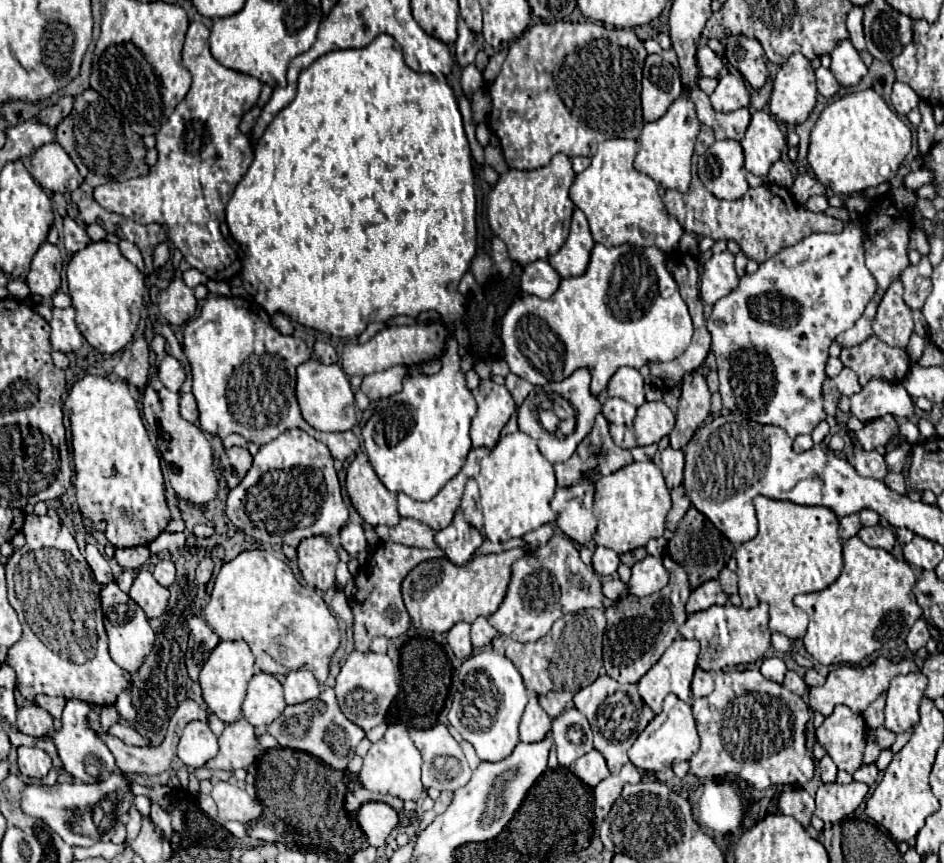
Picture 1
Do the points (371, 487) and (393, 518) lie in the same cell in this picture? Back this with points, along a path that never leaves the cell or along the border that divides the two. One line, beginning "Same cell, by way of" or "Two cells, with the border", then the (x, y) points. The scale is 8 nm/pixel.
Same cell, by way of (381, 512)

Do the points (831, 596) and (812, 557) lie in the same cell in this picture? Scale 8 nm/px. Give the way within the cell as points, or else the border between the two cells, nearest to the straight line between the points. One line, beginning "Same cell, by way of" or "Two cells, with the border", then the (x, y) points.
Two cells, with the border (800, 594), (820, 592), (825, 590), (827, 586), (831, 586), (843, 571), (843, 557)

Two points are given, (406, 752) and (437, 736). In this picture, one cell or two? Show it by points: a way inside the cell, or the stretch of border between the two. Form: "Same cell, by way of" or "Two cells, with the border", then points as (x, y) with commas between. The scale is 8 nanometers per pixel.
Two cells, with the border (409, 728), (409, 736), (411, 737), (413, 744), (417, 747), (417, 750), (419, 750), (422, 756), (422, 783), (426, 790)

